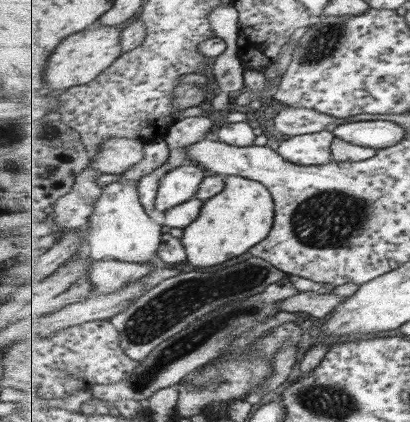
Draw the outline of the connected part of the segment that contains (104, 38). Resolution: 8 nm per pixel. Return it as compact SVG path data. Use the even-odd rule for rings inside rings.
M99 24L99 28L89 28L79 34L73 34L73 38L67 38L61 42L61 50L53 54L53 62L49 62L49 76L46 76L45 91L56 93L59 89L71 89L81 85L87 85L113 66L123 56L121 45L123 27Z

